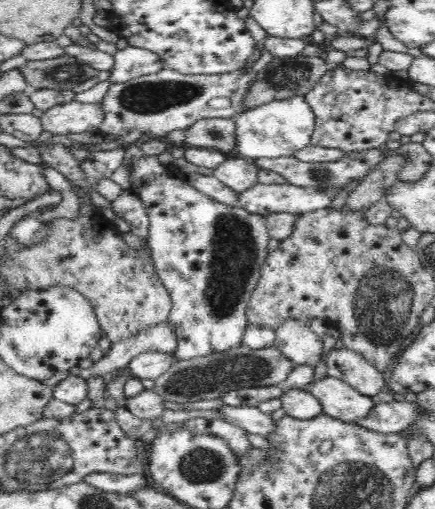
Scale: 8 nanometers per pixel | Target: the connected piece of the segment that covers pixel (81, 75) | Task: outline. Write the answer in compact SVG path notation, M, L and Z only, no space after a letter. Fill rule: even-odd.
M65 55L47 60L26 61L18 68L29 89L54 88L73 90L81 82L97 75L97 71Z

